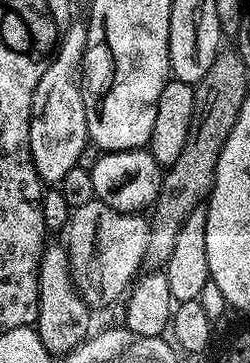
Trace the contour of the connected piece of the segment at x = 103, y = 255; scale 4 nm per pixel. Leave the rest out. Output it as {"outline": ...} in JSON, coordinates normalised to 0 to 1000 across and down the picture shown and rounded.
{"outline":[[[384,545],[288,576],[268,620],[276,733],[300,752],[292,785],[360,851],[420,848],[516,804],[568,741],[592,617],[576,592],[464,584]]]}

